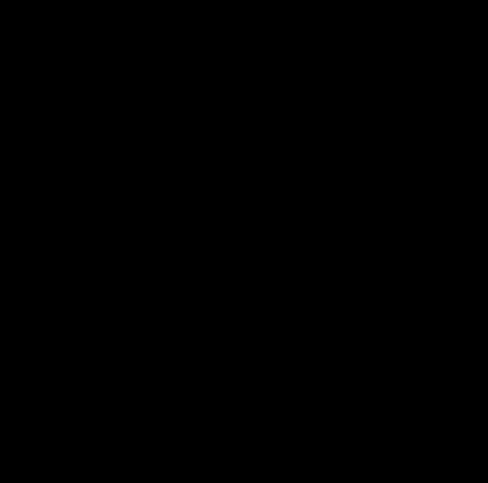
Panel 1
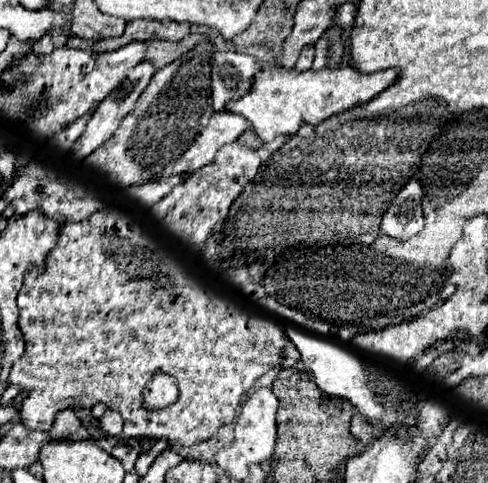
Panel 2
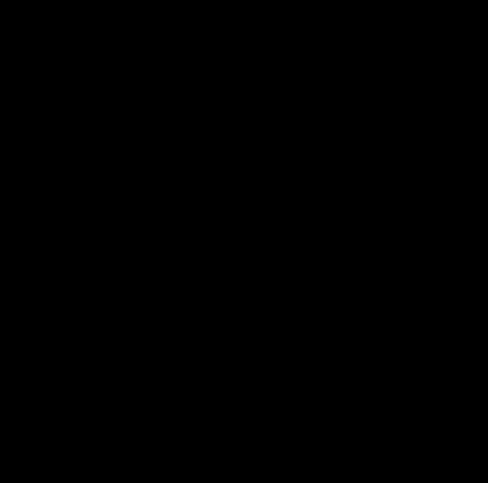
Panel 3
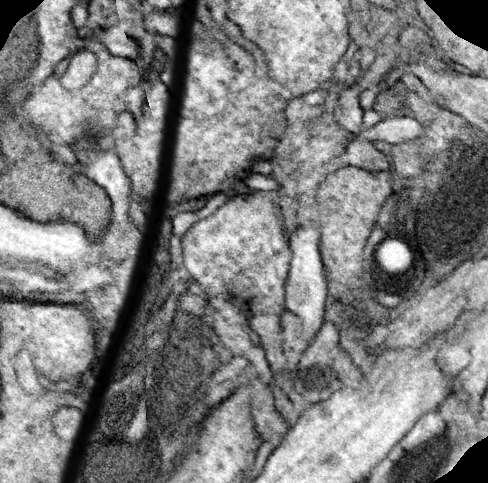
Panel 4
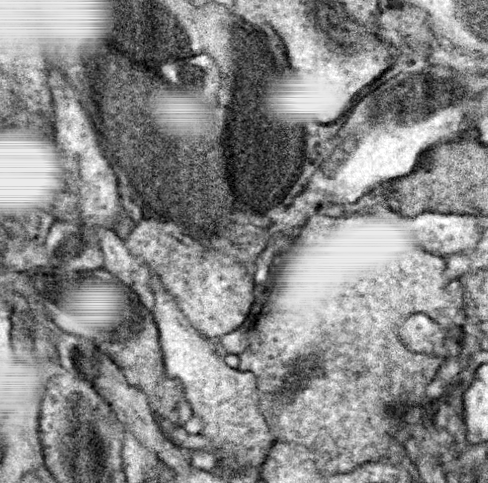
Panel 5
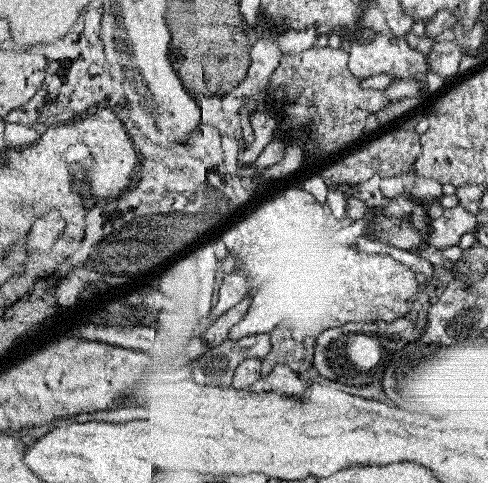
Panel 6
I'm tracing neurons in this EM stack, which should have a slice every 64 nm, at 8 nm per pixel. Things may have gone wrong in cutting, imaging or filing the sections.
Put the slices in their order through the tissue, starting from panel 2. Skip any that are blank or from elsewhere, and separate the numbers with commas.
2, 5, 4, 6

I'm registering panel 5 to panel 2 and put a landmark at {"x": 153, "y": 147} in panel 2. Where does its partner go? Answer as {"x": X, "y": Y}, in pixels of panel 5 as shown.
{"x": 130, "y": 324}

